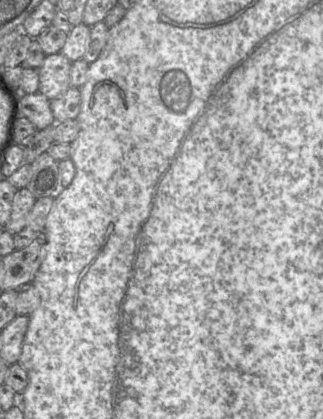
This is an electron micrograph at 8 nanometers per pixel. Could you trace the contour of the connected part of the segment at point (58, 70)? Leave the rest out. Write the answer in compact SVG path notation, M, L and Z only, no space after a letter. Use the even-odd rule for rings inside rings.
M61 52L46 55L39 72L39 93L53 100L62 95L70 85L72 62Z

